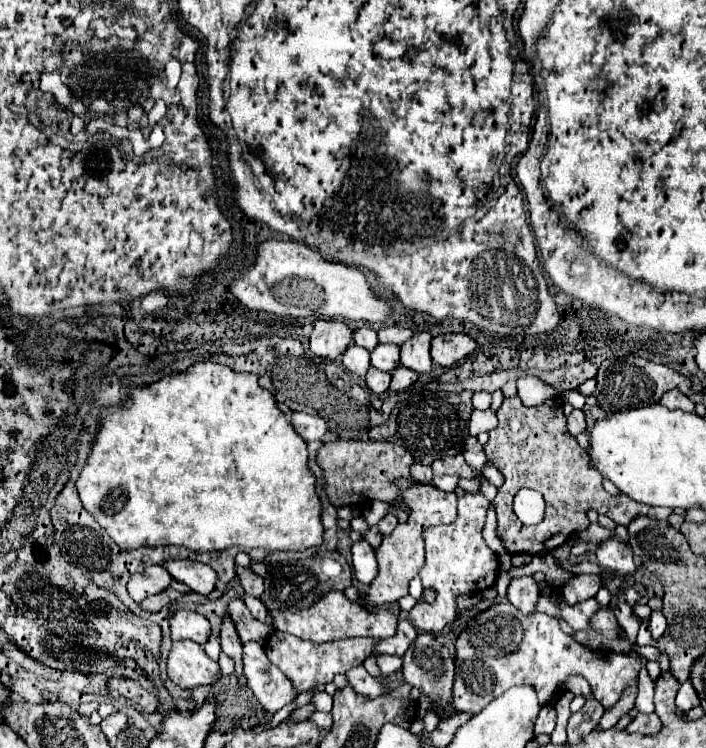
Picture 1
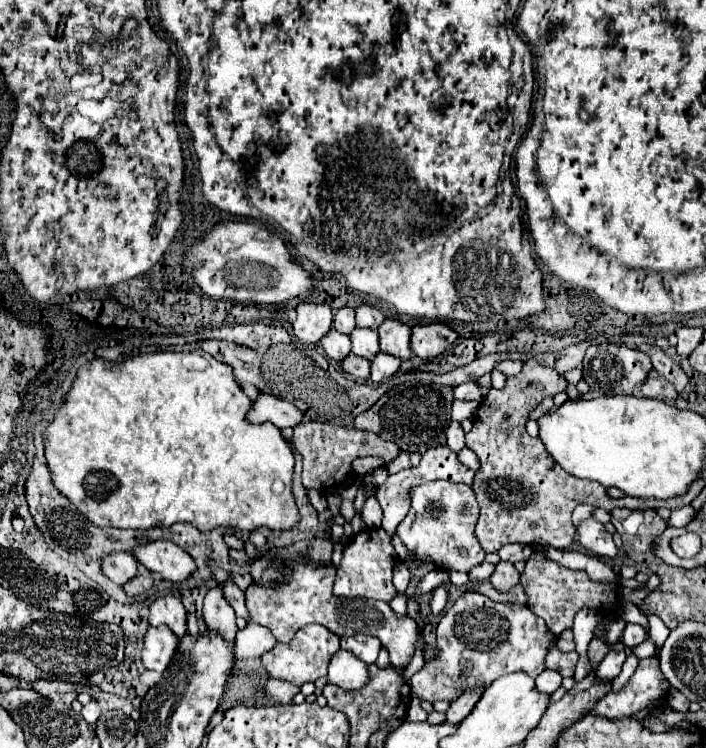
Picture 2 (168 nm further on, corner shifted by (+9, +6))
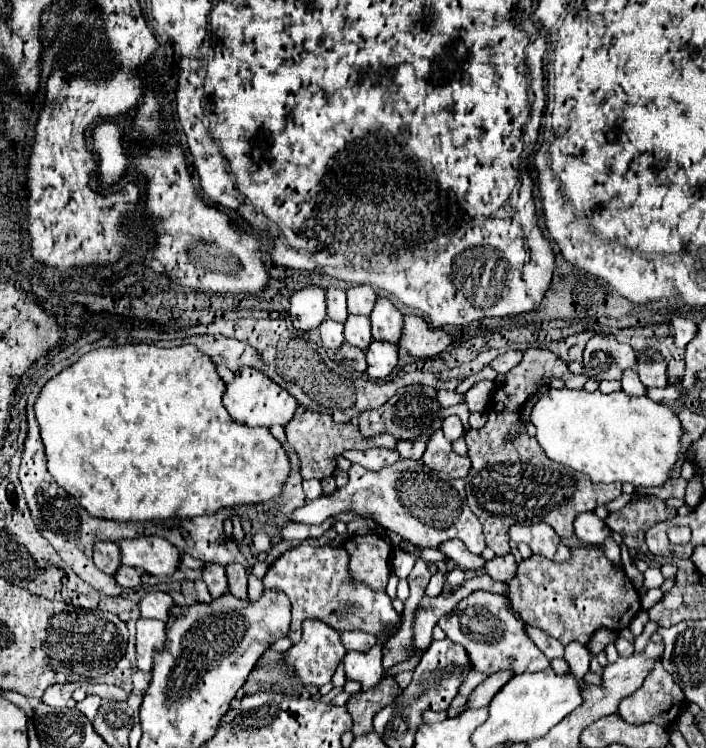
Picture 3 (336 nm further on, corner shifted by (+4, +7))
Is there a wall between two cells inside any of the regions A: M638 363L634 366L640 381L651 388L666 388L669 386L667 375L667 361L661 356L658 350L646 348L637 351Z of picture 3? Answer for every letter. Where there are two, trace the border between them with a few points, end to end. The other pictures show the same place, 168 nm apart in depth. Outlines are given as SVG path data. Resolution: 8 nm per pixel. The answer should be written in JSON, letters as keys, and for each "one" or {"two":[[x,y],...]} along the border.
{"A":"one"}

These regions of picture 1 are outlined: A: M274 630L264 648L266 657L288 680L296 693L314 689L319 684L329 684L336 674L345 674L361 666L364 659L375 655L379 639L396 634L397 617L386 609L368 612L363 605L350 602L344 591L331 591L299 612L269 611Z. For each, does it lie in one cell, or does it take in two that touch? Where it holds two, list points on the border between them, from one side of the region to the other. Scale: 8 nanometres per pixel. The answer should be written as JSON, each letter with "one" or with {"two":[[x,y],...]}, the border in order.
{"A":{"two":[[274,630],[292,633],[302,639],[318,643],[343,636],[379,638]]}}

